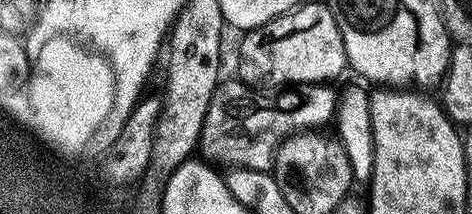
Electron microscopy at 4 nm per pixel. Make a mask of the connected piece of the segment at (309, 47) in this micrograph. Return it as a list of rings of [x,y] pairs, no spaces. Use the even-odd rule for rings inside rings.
[[[335,18],[320,19],[301,31],[292,31],[281,39],[272,39],[252,51],[240,67],[240,75],[248,87],[288,87],[291,83],[327,84],[346,71],[348,58],[344,52],[342,33]]]

